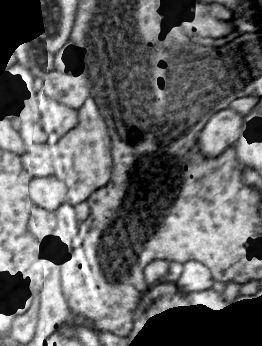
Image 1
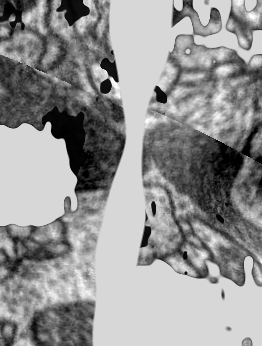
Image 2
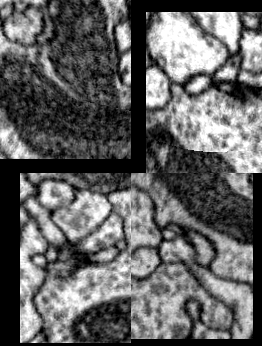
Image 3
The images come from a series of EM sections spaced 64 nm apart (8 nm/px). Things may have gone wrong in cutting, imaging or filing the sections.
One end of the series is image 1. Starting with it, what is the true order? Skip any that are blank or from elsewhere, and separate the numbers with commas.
1, 3, 2

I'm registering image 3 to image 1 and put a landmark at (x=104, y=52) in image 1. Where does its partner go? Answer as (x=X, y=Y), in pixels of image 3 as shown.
(x=57, y=138)

